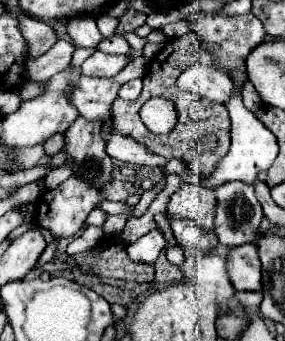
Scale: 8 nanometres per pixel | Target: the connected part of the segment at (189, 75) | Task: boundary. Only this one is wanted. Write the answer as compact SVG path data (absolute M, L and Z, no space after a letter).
M200 62L186 68L178 76L176 86L180 90L194 92L200 98L206 98L206 100L212 100L212 102L222 102L222 104L226 104L230 94L232 94L230 76L226 72L220 72L214 66L204 66Z

